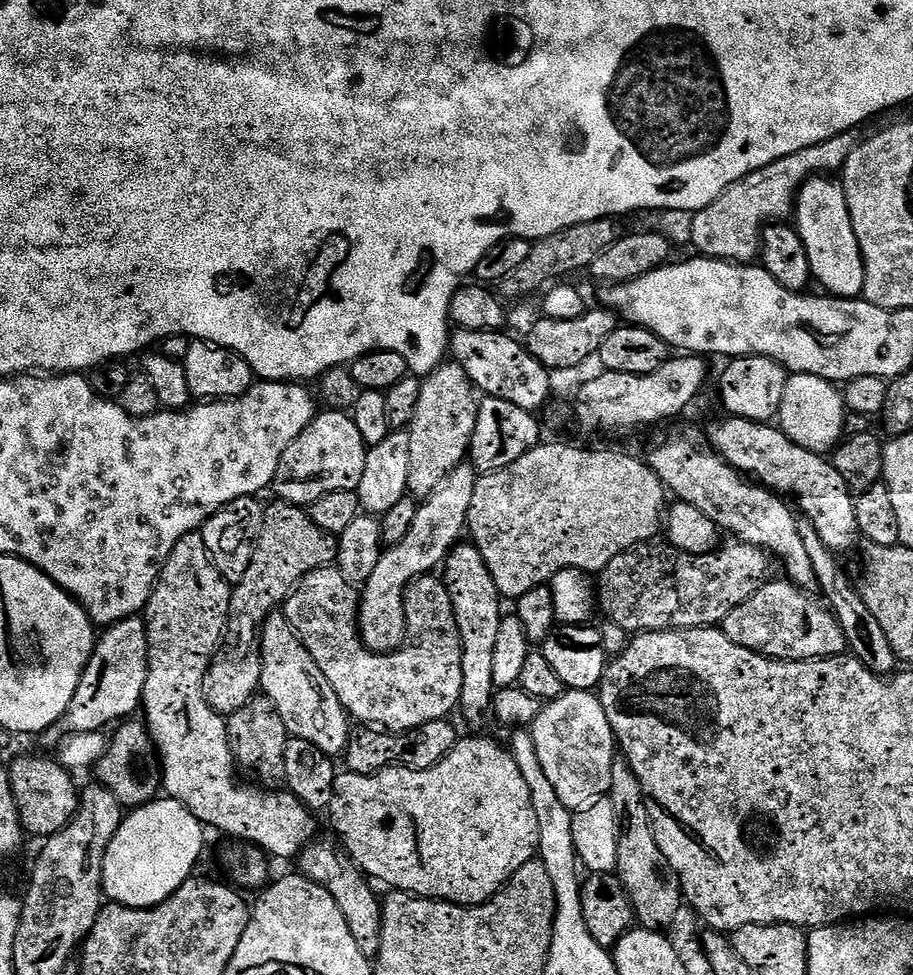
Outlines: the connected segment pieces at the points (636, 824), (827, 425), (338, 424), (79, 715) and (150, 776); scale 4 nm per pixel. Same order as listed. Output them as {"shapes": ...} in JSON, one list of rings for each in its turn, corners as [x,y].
{"shapes":[[[[618,758],[614,762],[610,790],[606,798],[614,806],[620,831],[615,875],[619,876],[630,898],[635,919],[652,932],[664,932],[670,928],[679,908],[684,906],[686,901],[680,890],[678,874],[655,841],[642,782],[638,782],[627,759]]],[[[810,374],[789,375],[786,390],[782,393],[778,427],[795,444],[806,450],[831,453],[846,432],[846,409],[841,389],[831,380]]],[[[324,410],[313,416],[310,426],[290,442],[286,454],[282,454],[282,462],[278,462],[276,477],[272,479],[271,487],[285,504],[311,506],[326,494],[335,492],[355,492],[362,482],[362,470],[366,470],[366,458],[369,445],[365,444],[362,434],[358,434],[358,426],[352,421],[351,415],[344,410]]],[[[132,616],[117,624],[107,625],[99,633],[96,646],[92,650],[92,657],[84,667],[82,678],[78,682],[78,690],[74,692],[74,698],[66,710],[66,714],[60,719],[58,726],[48,729],[46,739],[53,746],[59,745],[65,739],[66,734],[77,732],[99,732],[107,729],[107,724],[115,725],[125,718],[131,717],[132,712],[141,707],[144,699],[144,687],[148,677],[148,626],[140,616]]],[[[128,718],[116,730],[116,733],[111,733],[106,754],[94,769],[95,779],[105,784],[125,809],[131,810],[141,804],[150,804],[161,791],[162,769],[158,749],[148,732],[147,723],[140,718]]]]}

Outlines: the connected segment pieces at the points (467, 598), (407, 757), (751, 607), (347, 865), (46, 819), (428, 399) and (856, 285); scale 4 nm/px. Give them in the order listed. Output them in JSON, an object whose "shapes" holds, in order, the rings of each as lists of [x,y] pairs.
{"shapes":[[[[461,542],[448,553],[442,579],[448,586],[462,642],[462,694],[459,707],[462,712],[464,708],[466,719],[480,720],[484,715],[489,715],[492,698],[498,691],[494,682],[494,650],[498,646],[502,597],[498,586],[494,586],[494,578],[490,578],[490,570],[482,554],[472,542]]],[[[451,719],[426,722],[409,732],[385,732],[372,726],[360,726],[349,735],[346,757],[348,756],[347,771],[363,776],[372,776],[383,768],[399,766],[402,768],[417,768],[419,772],[432,768],[442,758],[449,756],[454,750],[458,739],[456,728]]],[[[769,579],[768,583],[758,590],[758,594],[754,594],[746,602],[742,602],[742,606],[726,614],[722,625],[726,638],[730,638],[730,642],[738,646],[746,646],[746,650],[768,656],[771,660],[825,660],[831,656],[845,655],[849,651],[846,634],[831,609],[819,599],[811,600],[808,597],[811,595],[805,589],[796,587],[787,579],[779,579]]],[[[313,842],[300,853],[298,857],[299,871],[309,880],[318,882],[338,902],[338,910],[346,917],[346,924],[350,926],[350,934],[354,934],[354,942],[358,942],[358,950],[369,958],[375,958],[382,946],[382,900],[371,888],[369,877],[361,872],[347,852],[341,850],[335,843],[320,844]]],[[[20,756],[16,761],[11,761],[8,769],[20,821],[29,837],[47,838],[58,834],[80,811],[80,792],[78,784],[76,788],[72,781],[73,773],[55,759],[52,760],[43,760],[40,756]]],[[[445,362],[435,372],[423,377],[418,396],[418,410],[414,410],[414,418],[407,429],[410,438],[410,478],[408,491],[417,501],[423,502],[437,492],[446,481],[448,475],[460,464],[465,463],[472,446],[472,435],[478,418],[480,400],[477,389],[472,387],[470,378],[461,364]]],[[[813,178],[804,181],[796,194],[794,227],[800,233],[810,258],[815,283],[821,284],[825,293],[837,298],[856,298],[864,290],[864,259],[850,222],[843,183],[832,178]]]]}

